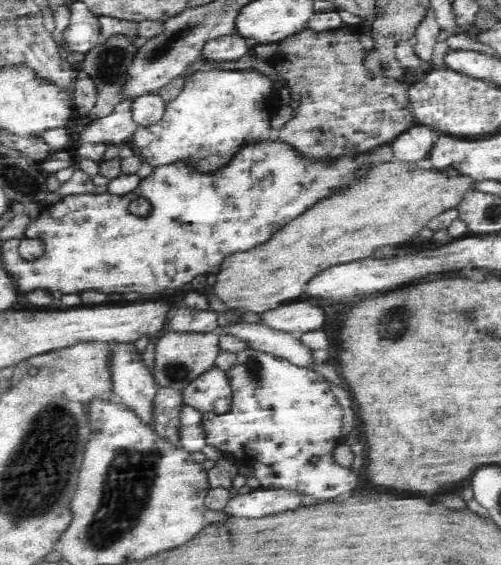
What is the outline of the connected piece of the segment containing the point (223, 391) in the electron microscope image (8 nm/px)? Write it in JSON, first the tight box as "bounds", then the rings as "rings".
{"bounds":[183,366,231,415],"rings":[[[217,366],[206,368],[183,389],[186,406],[196,411],[213,411],[222,415],[230,411],[231,389],[225,371]]]}

